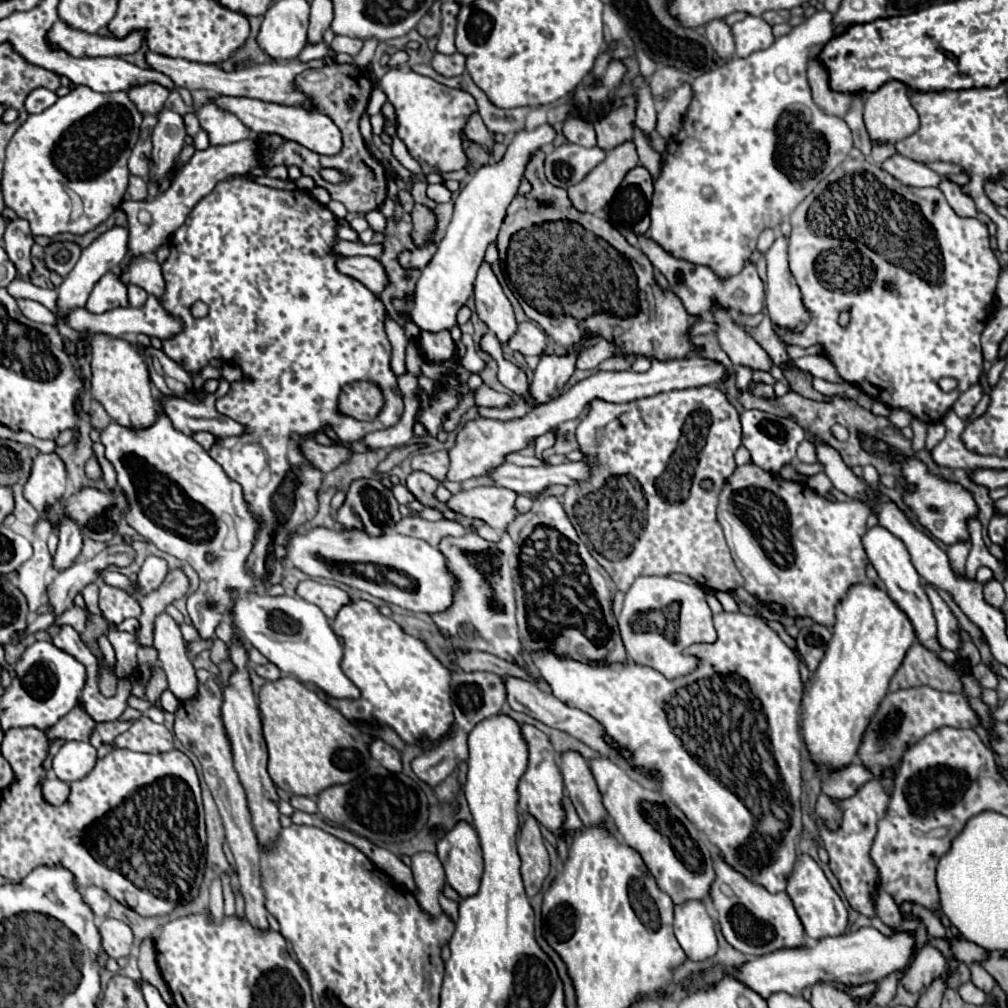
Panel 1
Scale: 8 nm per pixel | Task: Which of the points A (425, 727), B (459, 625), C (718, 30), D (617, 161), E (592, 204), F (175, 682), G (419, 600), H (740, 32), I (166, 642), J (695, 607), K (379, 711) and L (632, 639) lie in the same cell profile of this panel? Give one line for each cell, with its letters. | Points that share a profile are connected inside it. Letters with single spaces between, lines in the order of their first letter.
A K
B
C
D E
F I
G
H
J L

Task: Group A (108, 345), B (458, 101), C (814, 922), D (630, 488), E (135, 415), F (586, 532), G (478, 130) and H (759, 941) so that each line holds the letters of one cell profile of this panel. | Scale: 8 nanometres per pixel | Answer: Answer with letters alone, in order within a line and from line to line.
A E
B
C
D F
G
H

